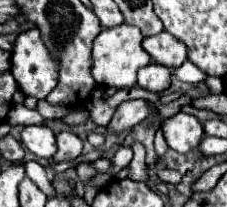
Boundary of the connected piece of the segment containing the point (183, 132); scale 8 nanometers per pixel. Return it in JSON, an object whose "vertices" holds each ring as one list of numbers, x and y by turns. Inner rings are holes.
{"vertices":[[178,112,176,116,164,120,162,132,164,132,168,146,182,154,198,148,204,138,204,128,198,122,198,118,192,114,184,114,184,112]]}

